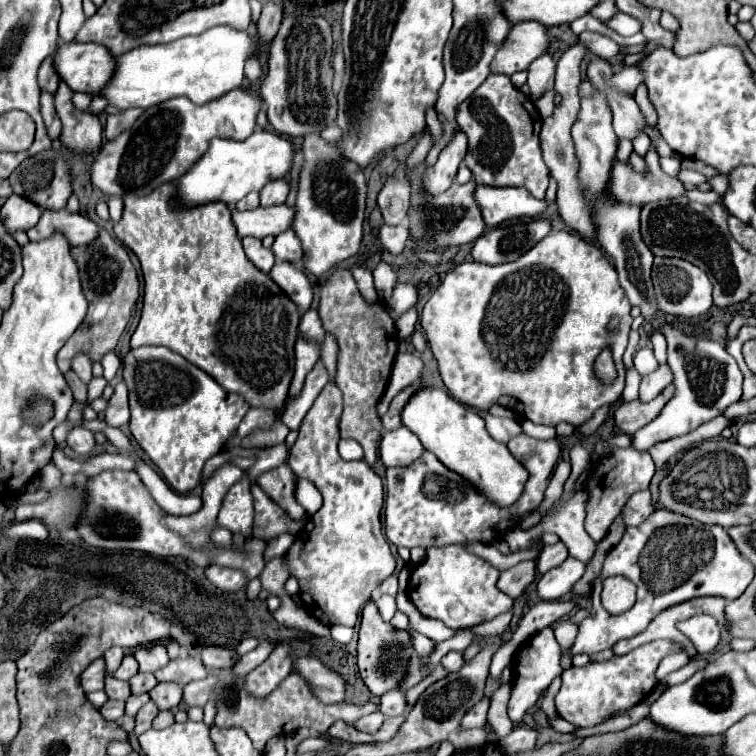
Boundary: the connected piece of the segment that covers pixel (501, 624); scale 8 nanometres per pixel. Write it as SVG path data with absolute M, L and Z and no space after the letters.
M509 610L509 612L505 612L505 614L499 614L499 616L495 616L493 620L483 622L483 624L473 626L473 628L475 628L477 636L499 636L499 634L509 626L511 616L513 616L513 610Z

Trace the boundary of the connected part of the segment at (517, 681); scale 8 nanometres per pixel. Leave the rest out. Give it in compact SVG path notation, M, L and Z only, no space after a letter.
M543 628L541 632L537 632L537 636L527 640L527 644L523 644L521 650L515 654L515 664L513 664L515 674L513 674L513 682L511 682L511 698L507 702L509 718L515 724L521 722L525 712L539 702L539 698L547 692L549 684L555 680L555 676L559 676L563 672L561 656L563 656L563 650L553 636L553 628Z

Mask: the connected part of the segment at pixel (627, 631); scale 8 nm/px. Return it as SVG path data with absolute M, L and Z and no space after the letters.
M655 510L641 526L629 526L623 540L607 554L601 578L625 576L637 586L637 602L631 610L611 616L601 604L601 582L593 584L593 616L585 618L579 626L575 644L569 656L597 654L613 648L623 638L631 638L647 628L647 624L661 610L697 598L697 596L723 596L725 600L739 598L753 580L753 564L741 556L727 530L715 524L701 524L693 518L679 516L669 510Z

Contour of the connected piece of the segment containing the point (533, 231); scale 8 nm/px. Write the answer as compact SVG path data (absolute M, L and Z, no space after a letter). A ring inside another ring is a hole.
M535 220L529 224L513 224L511 228L493 228L475 240L471 250L475 262L503 264L513 262L527 250L531 250L545 234L551 232L547 220Z

